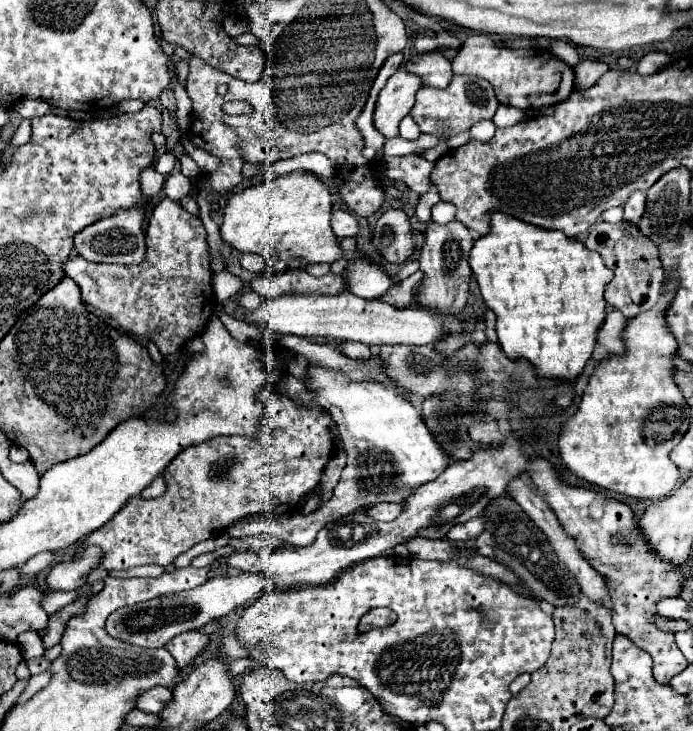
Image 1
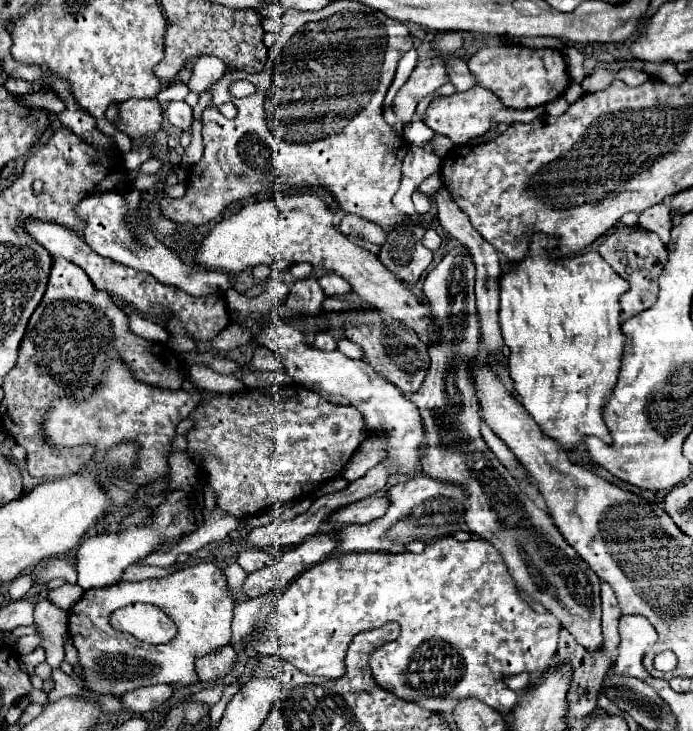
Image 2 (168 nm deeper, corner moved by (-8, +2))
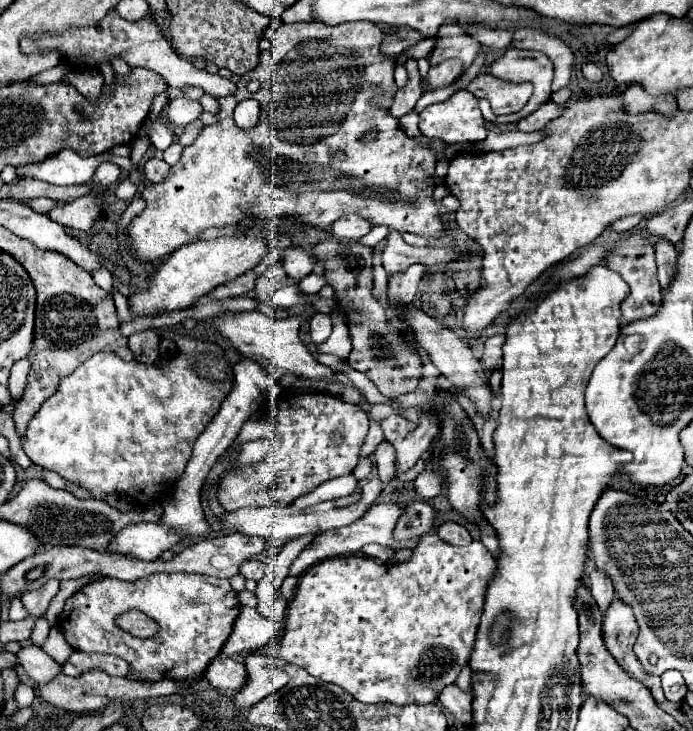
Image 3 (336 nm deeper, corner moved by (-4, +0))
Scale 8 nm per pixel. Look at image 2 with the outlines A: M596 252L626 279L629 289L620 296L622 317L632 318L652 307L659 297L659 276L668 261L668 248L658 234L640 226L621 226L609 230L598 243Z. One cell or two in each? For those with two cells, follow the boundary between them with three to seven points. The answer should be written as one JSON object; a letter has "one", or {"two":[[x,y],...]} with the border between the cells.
{"A":"one"}

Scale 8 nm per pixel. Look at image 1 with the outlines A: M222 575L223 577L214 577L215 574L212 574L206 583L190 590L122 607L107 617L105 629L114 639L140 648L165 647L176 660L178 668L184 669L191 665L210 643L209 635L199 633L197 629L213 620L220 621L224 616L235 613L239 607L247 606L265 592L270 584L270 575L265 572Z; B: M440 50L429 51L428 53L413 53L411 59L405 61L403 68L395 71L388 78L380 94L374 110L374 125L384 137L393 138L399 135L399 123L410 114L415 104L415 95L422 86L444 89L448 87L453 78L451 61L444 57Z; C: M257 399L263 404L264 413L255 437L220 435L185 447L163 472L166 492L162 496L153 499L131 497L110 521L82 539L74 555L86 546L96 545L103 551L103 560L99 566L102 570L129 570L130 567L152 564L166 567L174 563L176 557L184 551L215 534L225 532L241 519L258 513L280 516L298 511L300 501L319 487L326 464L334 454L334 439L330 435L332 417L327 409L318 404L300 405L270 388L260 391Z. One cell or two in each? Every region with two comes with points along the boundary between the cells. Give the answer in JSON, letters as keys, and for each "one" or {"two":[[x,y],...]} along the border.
{"A":{"two":[[195,630],[189,630],[174,636],[164,646]]},"B":{"two":[[403,68],[415,74],[424,85]]},"C":"one"}

